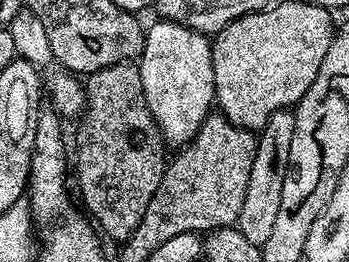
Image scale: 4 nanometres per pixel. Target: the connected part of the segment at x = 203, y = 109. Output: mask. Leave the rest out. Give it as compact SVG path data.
M161 20L161 72L142 71L143 94L166 145L184 146L215 104L213 91L213 45L210 37L170 20Z

